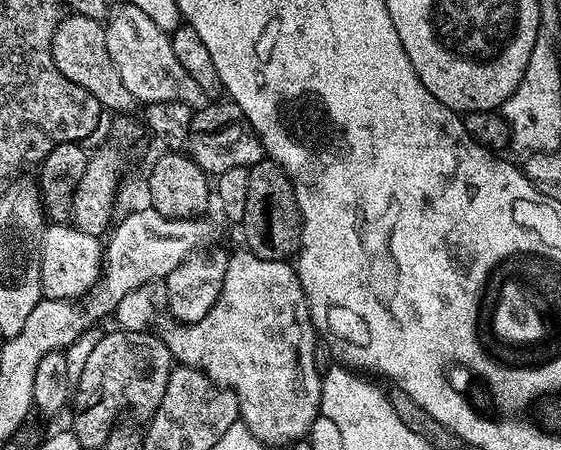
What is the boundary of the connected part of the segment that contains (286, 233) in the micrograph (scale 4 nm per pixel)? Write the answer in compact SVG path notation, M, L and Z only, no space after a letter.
M265 160L248 167L250 189L246 192L246 212L243 245L266 260L283 262L291 259L300 249L300 209L294 196L292 181L277 162Z

